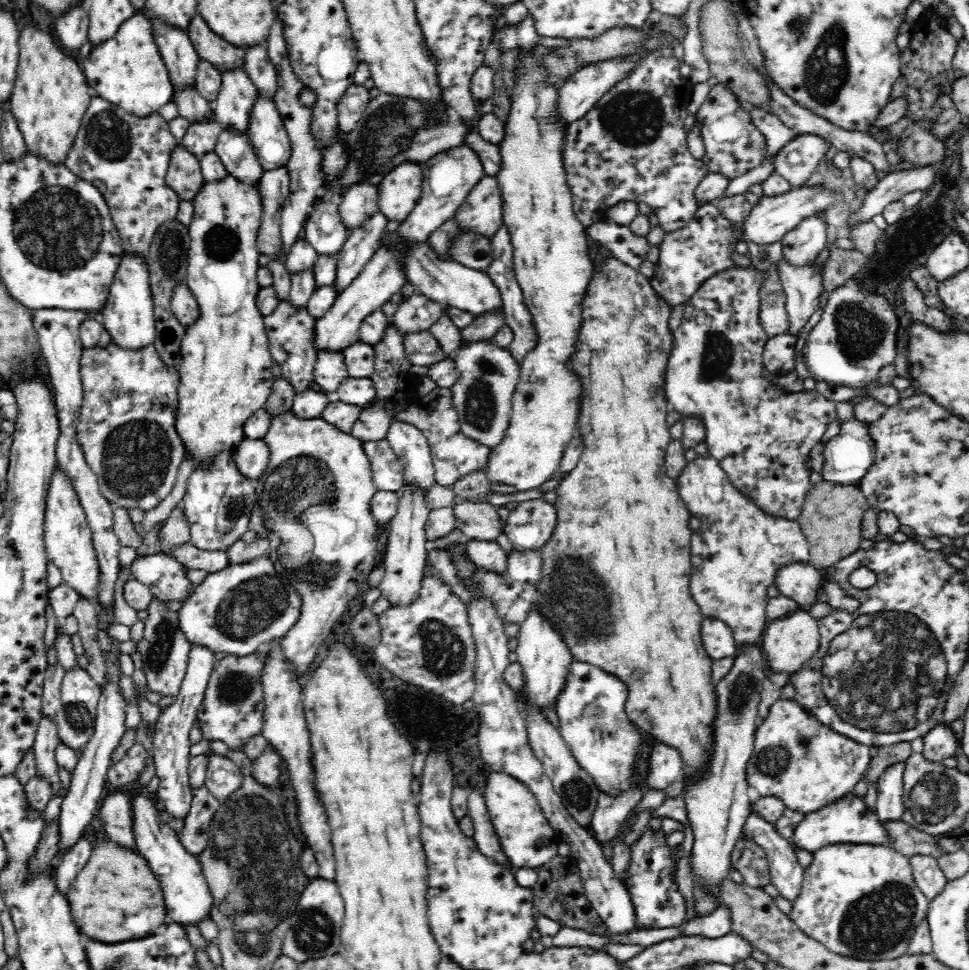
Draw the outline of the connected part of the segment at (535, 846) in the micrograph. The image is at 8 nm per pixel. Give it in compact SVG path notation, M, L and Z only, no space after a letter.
M490 771L486 776L482 797L488 809L488 817L499 836L503 853L517 870L520 868L536 870L537 867L558 855L557 848L561 840L556 836L537 798L526 784L509 774Z

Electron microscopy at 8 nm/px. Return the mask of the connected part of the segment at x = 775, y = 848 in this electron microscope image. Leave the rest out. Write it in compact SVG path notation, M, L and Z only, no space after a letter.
M750 813L742 826L740 839L754 841L766 851L769 866L769 882L776 888L778 894L783 899L794 904L794 900L800 896L803 885L804 868L798 863L797 854L792 849L789 839L784 839L776 832L773 823L760 820L760 815Z

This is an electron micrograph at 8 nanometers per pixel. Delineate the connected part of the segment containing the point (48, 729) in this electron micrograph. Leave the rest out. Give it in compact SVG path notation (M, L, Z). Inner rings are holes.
M42 718L35 736L35 743L32 751L36 762L36 777L40 781L48 781L52 789L52 798L61 796L62 789L60 777L58 777L59 767L56 761L56 747L60 739L56 732L56 723L52 719Z

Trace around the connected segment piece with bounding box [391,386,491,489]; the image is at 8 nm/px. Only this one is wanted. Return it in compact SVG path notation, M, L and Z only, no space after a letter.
M436 386L426 396L414 399L406 409L396 412L391 418L391 422L410 424L422 431L432 453L435 483L450 489L463 476L476 471L484 471L487 474L487 464L491 455L491 450L487 446L468 439L460 431L461 425L457 410L453 406L452 395L451 389Z

